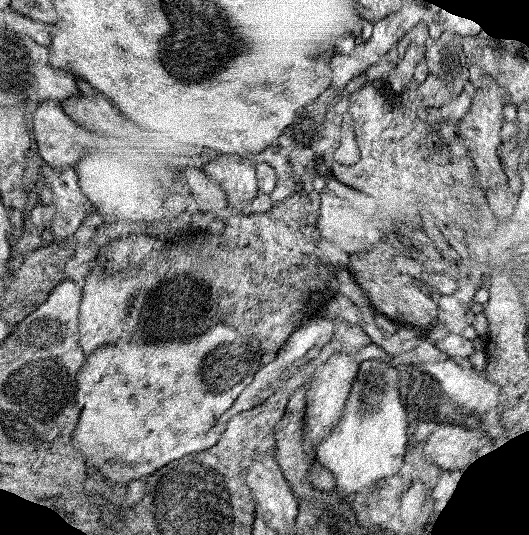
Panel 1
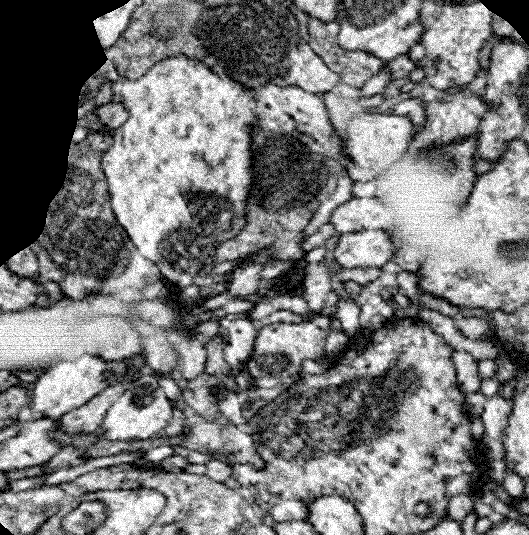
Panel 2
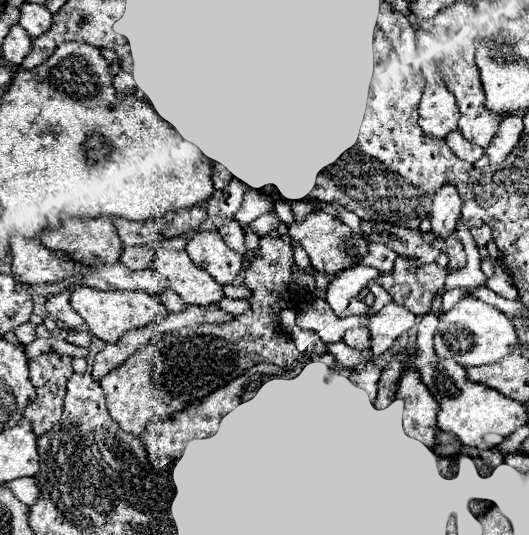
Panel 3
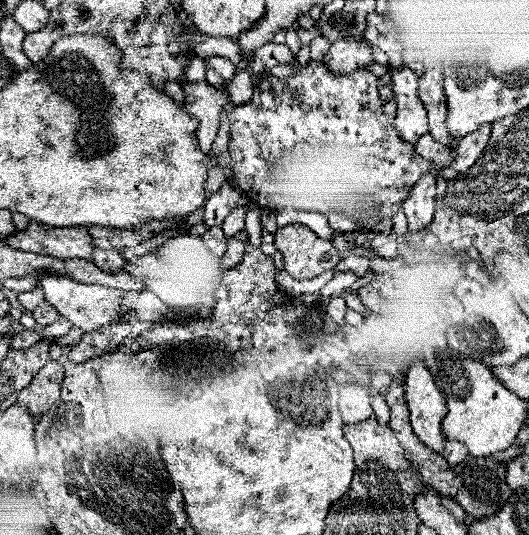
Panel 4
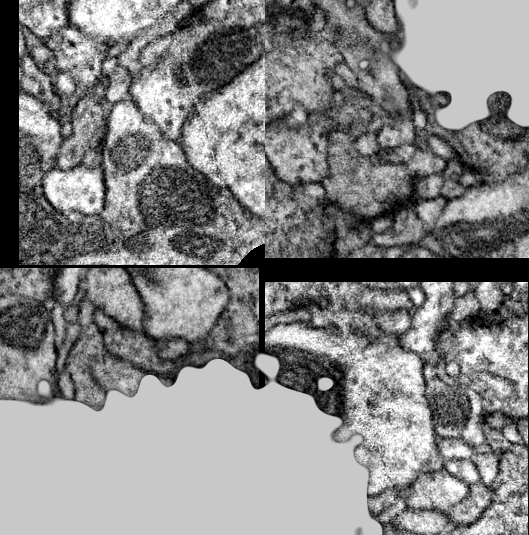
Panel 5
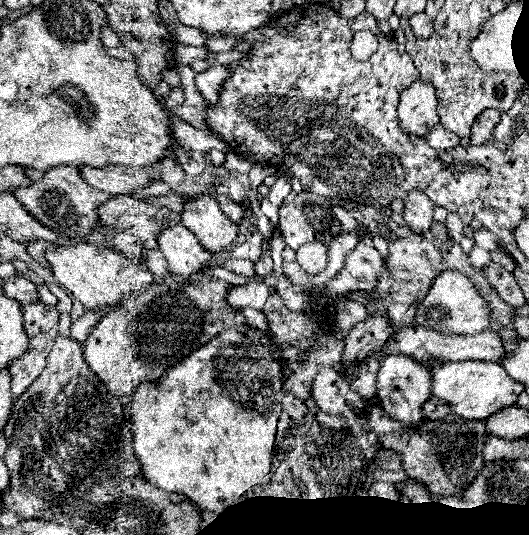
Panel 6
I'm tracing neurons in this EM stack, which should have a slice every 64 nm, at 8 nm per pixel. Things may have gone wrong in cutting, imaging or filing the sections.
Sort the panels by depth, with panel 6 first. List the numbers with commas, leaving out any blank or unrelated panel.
6, 2, 3, 4, 1, 5

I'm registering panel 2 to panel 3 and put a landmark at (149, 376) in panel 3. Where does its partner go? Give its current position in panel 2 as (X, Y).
(307, 133)

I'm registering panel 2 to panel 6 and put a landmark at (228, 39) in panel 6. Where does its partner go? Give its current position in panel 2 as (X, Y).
(494, 408)

